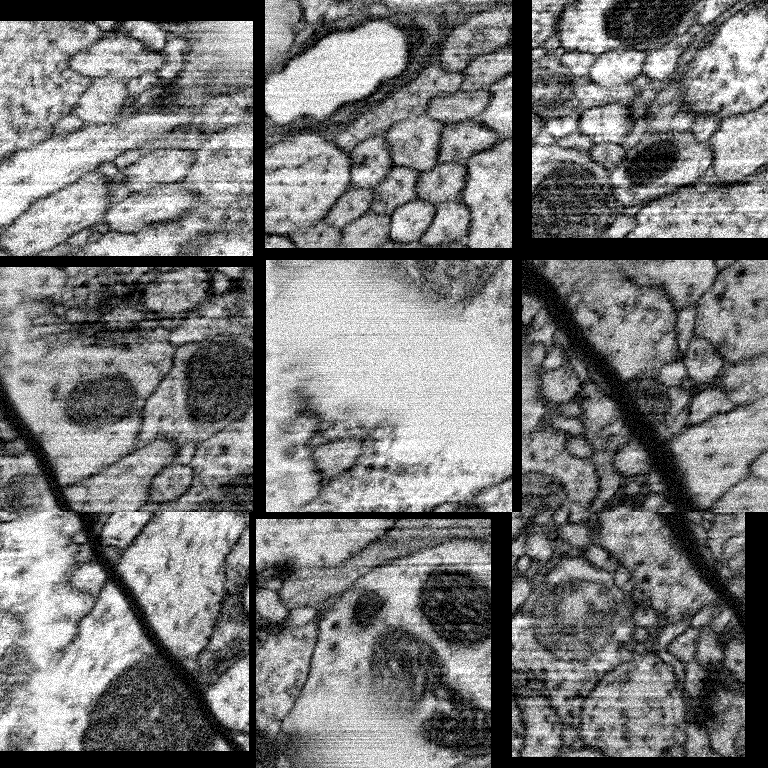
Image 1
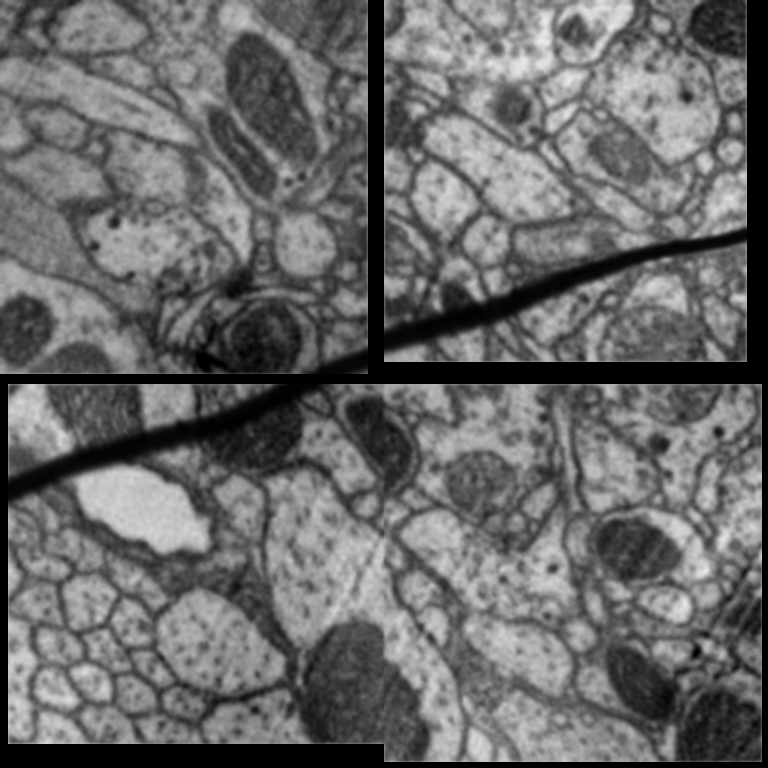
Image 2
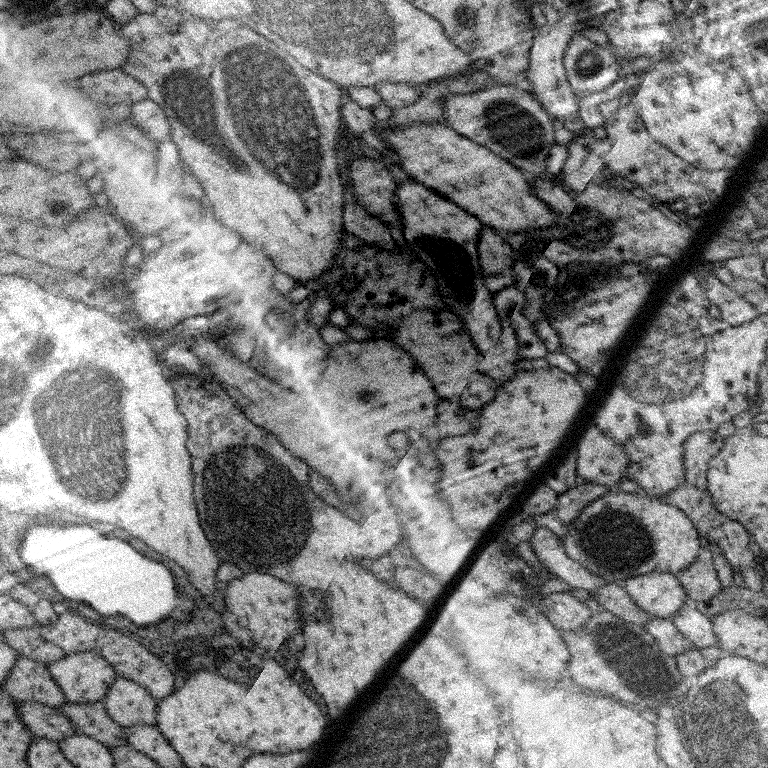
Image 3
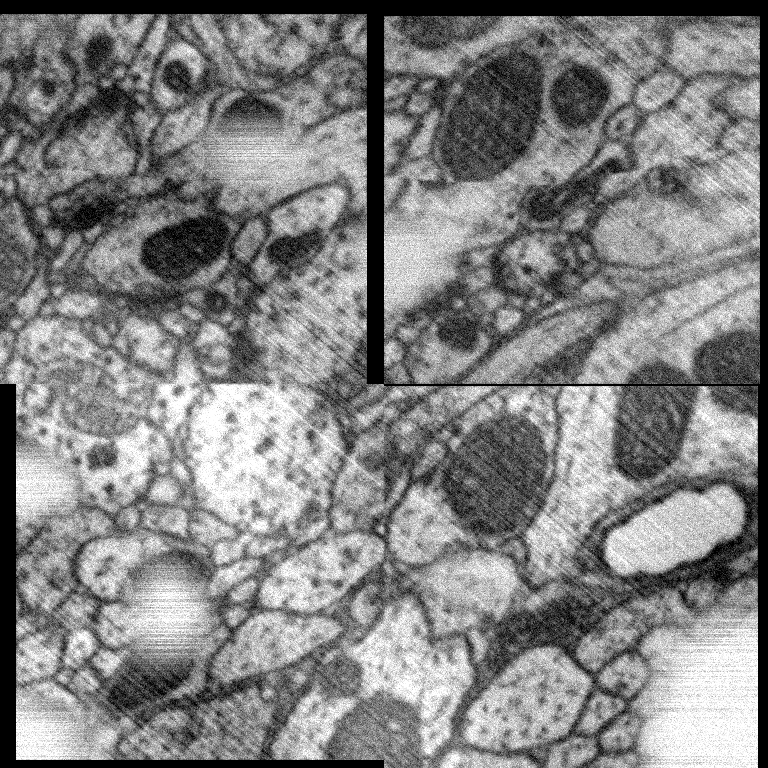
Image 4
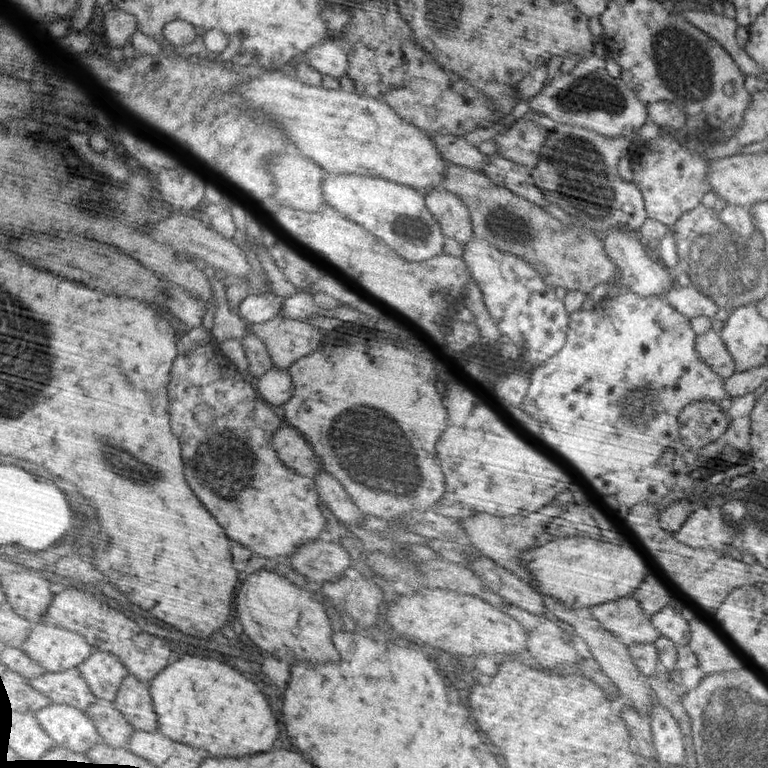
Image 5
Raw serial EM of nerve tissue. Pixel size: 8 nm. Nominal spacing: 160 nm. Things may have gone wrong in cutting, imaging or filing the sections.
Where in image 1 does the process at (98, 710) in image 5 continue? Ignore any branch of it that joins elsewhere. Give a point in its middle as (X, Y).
(365, 232)

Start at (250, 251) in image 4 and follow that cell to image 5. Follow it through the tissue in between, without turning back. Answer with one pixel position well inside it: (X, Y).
(455, 221)

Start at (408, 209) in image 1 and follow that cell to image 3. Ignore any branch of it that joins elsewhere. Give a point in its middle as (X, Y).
(96, 760)

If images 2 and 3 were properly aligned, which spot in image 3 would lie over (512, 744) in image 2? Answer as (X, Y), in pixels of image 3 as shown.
(536, 750)

